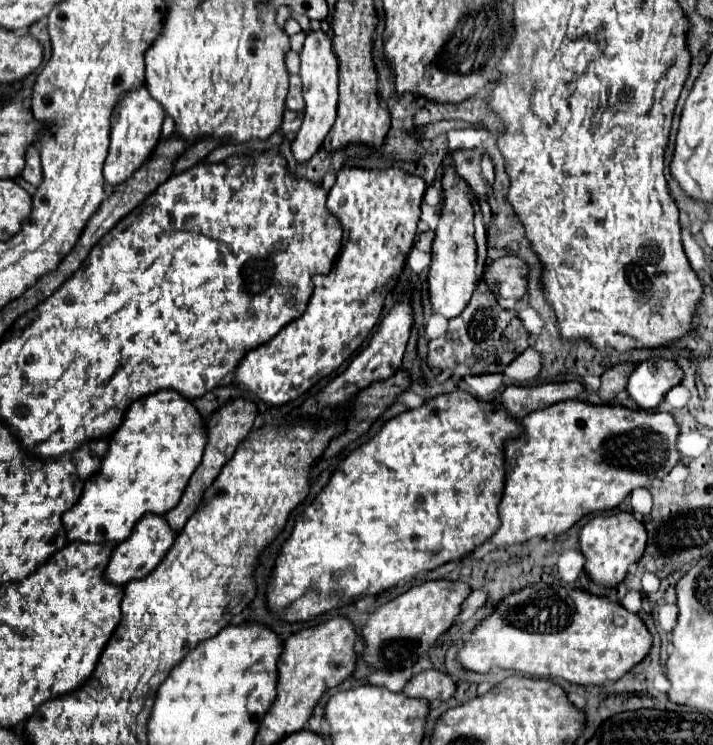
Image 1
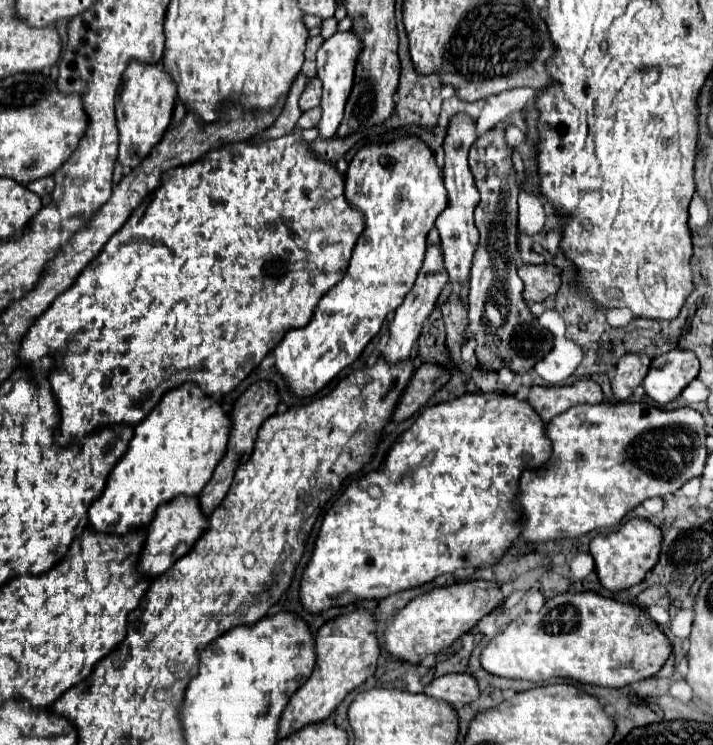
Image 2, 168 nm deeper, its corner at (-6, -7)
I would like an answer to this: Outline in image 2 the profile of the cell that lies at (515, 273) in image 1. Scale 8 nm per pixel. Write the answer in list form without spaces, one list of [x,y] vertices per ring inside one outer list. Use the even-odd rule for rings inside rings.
[[[552,263],[544,265],[522,265],[518,269],[520,279],[524,281],[524,299],[528,303],[544,301],[546,297],[552,297],[560,289],[560,269]]]

